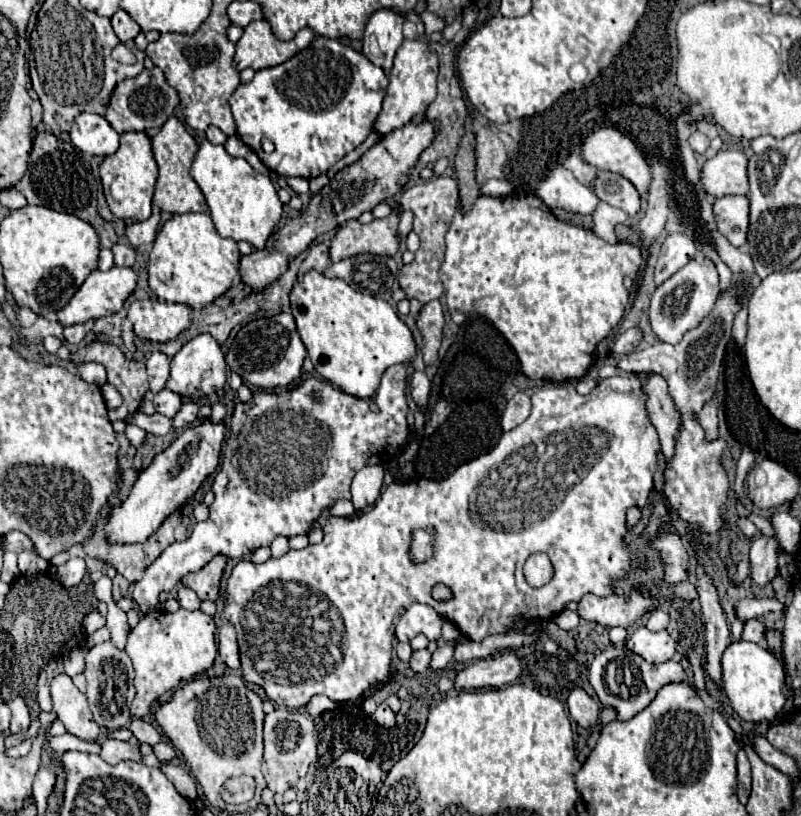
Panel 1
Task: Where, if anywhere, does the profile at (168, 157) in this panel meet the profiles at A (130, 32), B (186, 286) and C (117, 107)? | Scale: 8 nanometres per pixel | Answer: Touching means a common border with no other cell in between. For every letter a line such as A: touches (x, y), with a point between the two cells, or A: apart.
A: apart
B: touches (187, 213)
C: touches (165, 121)

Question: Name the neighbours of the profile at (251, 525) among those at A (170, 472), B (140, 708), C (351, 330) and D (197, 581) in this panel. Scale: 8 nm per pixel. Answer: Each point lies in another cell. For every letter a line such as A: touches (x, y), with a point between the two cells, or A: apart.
A: touches (222, 454)
B: touches (151, 611)
C: touches (355, 395)
D: touches (204, 564)

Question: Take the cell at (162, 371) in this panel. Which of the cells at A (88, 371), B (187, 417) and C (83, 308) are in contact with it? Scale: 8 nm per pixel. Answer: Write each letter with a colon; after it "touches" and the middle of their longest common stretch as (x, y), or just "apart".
A: apart
B: apart
C: apart

